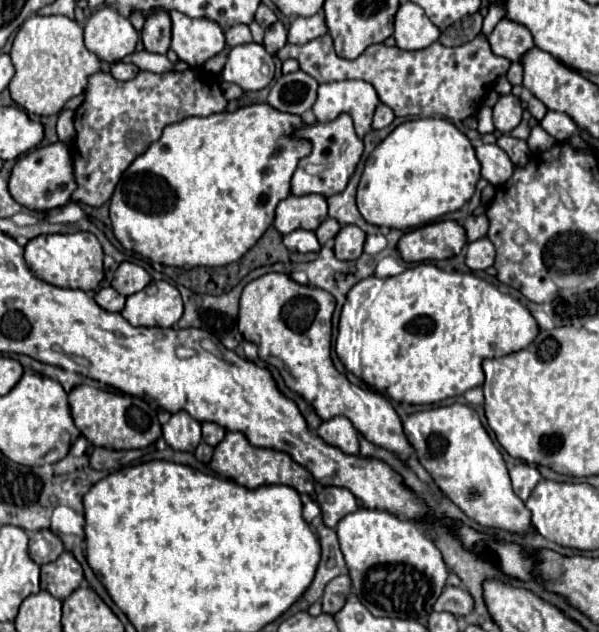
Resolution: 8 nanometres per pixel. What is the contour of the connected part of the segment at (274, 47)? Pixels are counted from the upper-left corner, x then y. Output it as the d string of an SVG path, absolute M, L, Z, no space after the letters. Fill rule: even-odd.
M275 22L271 28L265 30L265 40L263 46L269 54L277 54L283 46L287 44L287 28L281 22Z

